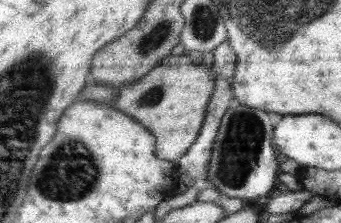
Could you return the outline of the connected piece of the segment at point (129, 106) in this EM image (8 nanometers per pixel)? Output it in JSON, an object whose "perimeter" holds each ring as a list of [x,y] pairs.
{"perimeter":[[[187,53],[177,56],[171,54],[140,80],[121,88],[108,87],[107,100],[113,100],[113,108],[123,110],[127,116],[135,118],[141,126],[153,133],[157,158],[177,163],[199,134],[215,82],[213,67],[211,70],[205,65],[192,63]]]}

